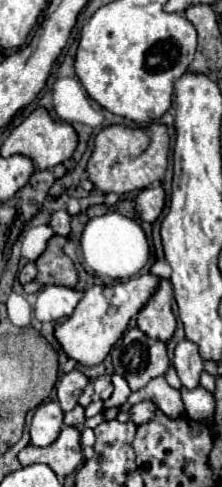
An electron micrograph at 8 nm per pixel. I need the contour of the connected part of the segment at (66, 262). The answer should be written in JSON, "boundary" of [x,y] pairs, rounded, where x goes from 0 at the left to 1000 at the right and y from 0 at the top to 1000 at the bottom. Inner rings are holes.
{"boundary":[[[234,485],[198,522],[162,534],[171,546],[171,579],[189,587],[207,583],[261,583],[261,587],[315,587],[333,591],[351,579],[351,559],[333,550],[333,538],[279,517],[279,505],[297,501],[297,489]]]}

